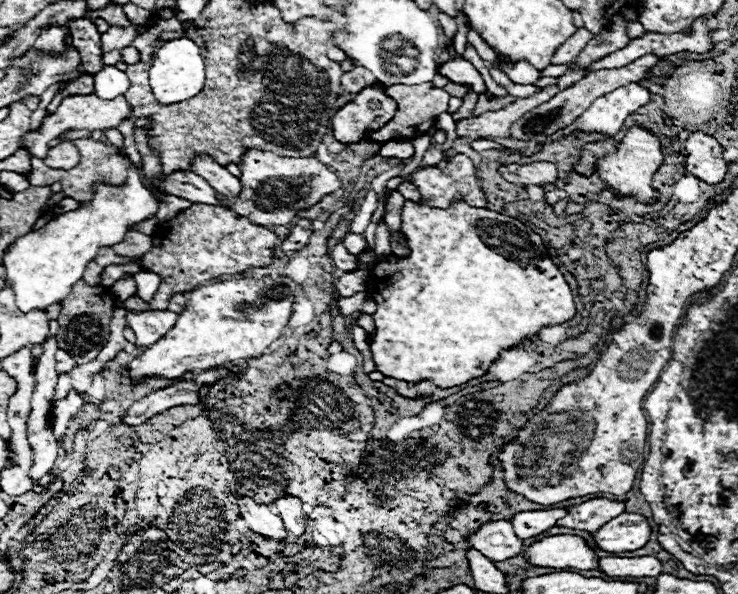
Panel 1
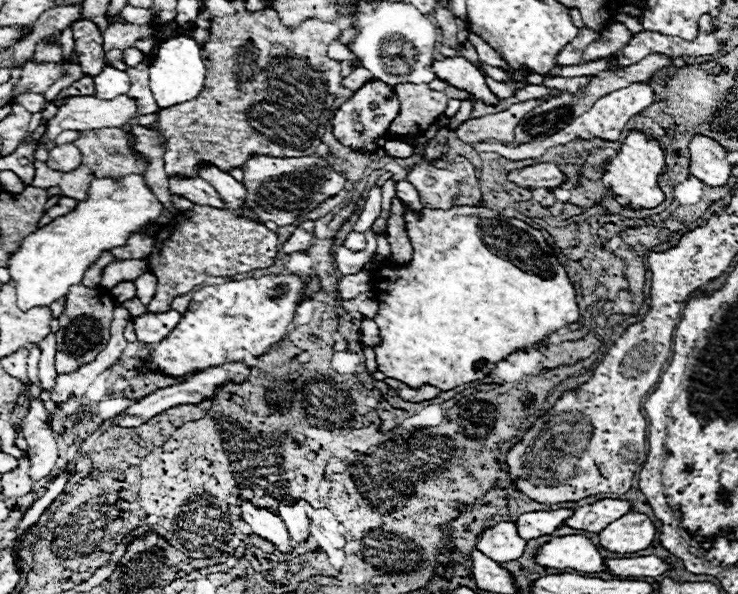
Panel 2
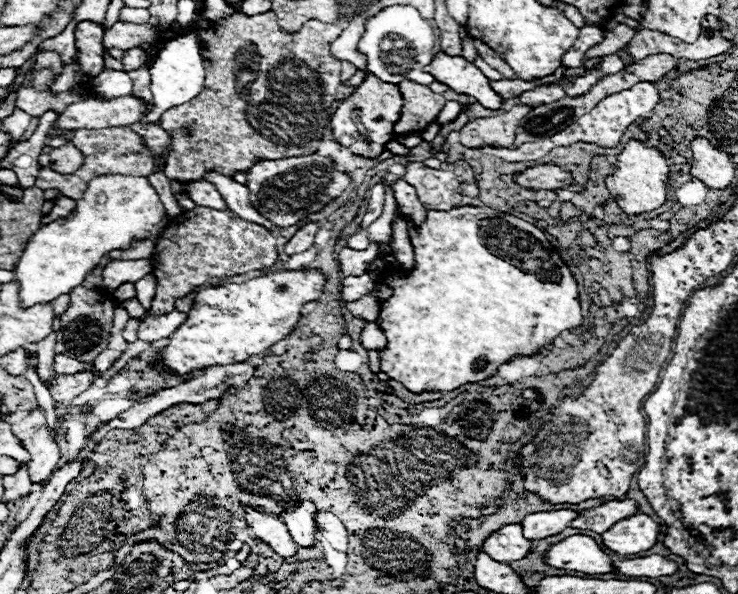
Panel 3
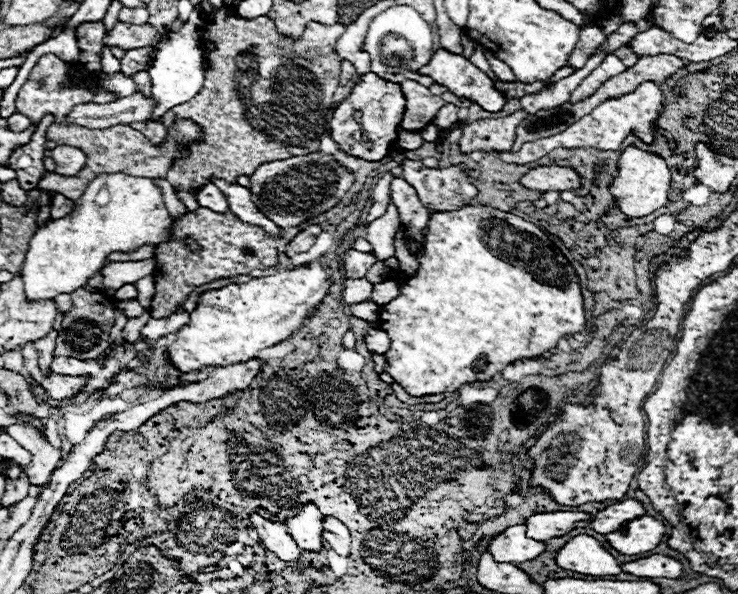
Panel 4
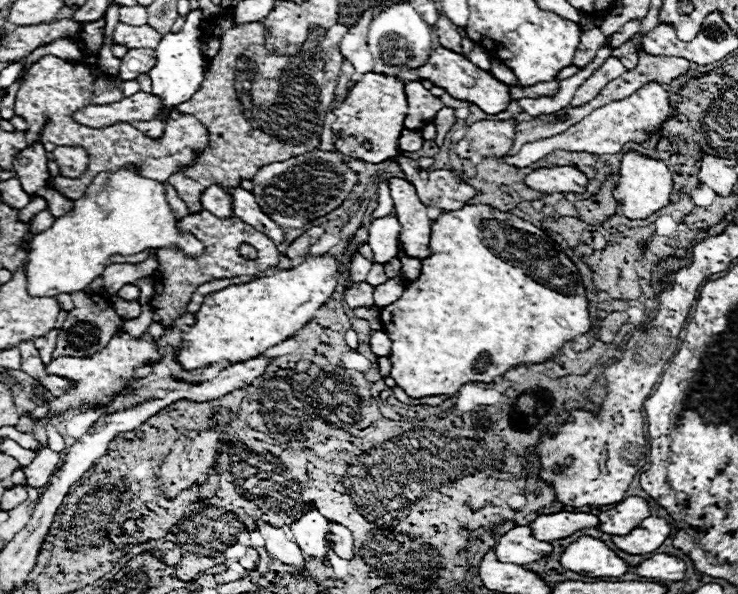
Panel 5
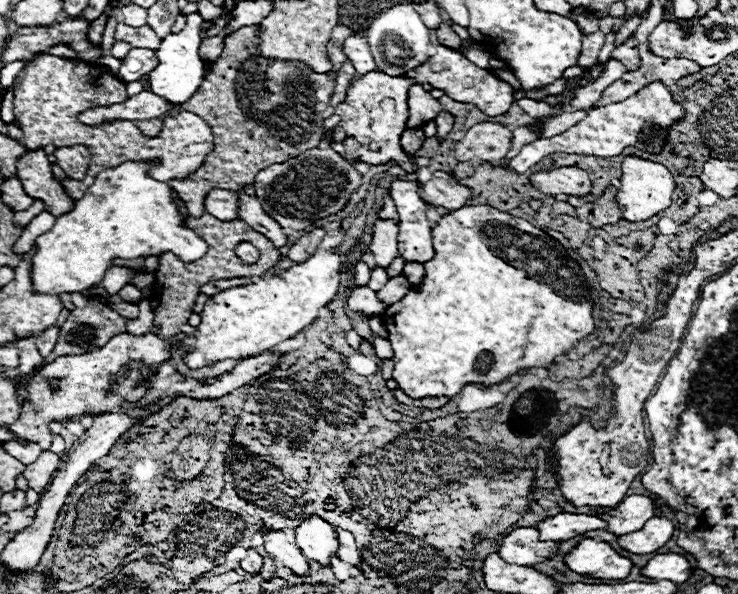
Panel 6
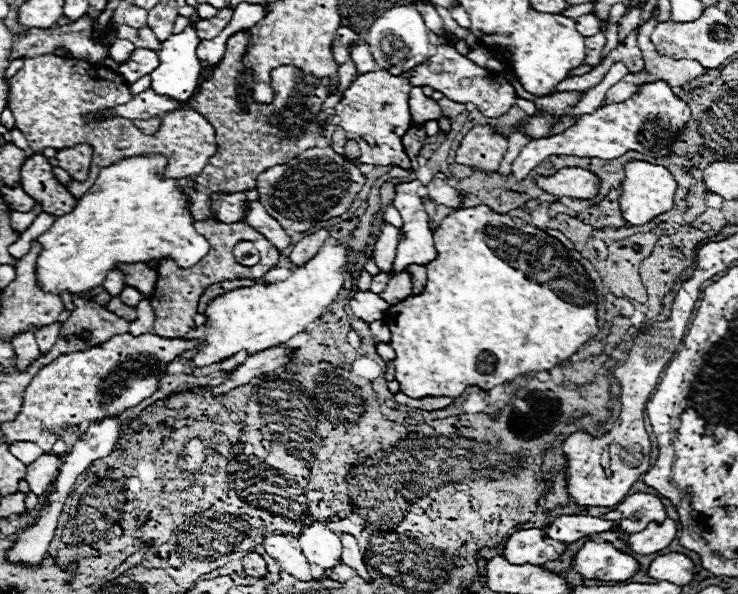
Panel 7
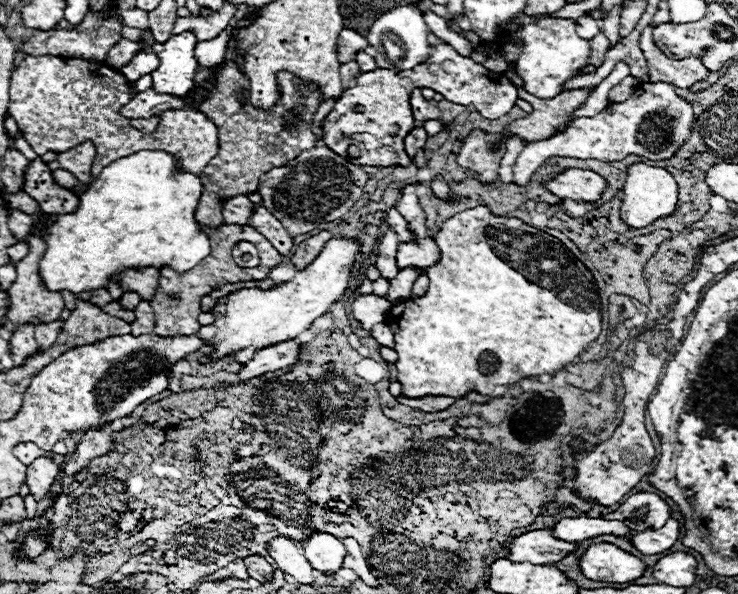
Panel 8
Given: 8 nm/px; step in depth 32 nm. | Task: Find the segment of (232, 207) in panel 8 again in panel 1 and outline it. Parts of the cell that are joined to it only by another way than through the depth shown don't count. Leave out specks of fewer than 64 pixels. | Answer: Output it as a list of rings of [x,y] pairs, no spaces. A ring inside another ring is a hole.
[[[192,172],[168,174],[162,188],[166,190],[166,194],[182,196],[182,198],[190,200],[192,204],[222,206],[220,200],[216,198],[216,190],[204,178],[200,178],[198,174],[192,174]]]

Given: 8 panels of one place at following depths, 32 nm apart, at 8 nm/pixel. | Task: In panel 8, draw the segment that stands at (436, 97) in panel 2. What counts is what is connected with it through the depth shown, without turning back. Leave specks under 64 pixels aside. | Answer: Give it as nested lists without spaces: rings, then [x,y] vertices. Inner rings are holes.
[[[415,88],[410,95],[412,114],[416,122],[423,123],[430,118],[438,118],[438,108],[432,106],[432,102],[426,102],[422,98],[421,89]]]

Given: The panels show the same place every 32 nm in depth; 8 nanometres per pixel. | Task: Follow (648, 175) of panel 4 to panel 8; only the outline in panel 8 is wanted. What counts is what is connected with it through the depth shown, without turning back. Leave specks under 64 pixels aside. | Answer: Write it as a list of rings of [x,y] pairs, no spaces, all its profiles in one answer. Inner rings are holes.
[[[634,164],[628,168],[628,178],[622,192],[624,200],[622,200],[620,218],[630,228],[646,228],[658,218],[670,216],[674,214],[678,204],[678,184],[674,182],[674,178],[664,168],[654,168],[646,164]]]

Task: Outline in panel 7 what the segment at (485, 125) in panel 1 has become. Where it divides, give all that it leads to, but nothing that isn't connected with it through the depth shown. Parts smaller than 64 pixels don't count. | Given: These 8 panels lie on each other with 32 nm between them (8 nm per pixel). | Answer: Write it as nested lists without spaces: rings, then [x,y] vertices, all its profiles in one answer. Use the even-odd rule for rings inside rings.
[[[488,126],[472,128],[456,150],[456,162],[492,174],[498,170],[508,148],[508,136],[492,132]]]

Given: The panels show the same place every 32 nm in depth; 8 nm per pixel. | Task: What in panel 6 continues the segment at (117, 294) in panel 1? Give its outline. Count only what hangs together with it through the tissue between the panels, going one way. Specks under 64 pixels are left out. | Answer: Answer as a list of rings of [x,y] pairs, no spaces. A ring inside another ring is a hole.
[[[126,284],[126,286],[118,292],[118,296],[120,296],[124,302],[130,302],[130,304],[138,304],[138,302],[142,300],[142,292],[140,292],[138,288],[132,288],[130,284]]]

